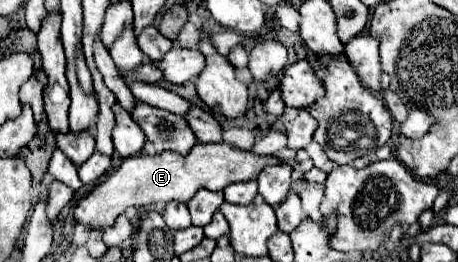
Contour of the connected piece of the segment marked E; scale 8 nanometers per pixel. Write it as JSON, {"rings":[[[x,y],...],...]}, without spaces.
{"rings":[[[197,142],[185,156],[175,152],[163,152],[155,156],[137,154],[125,158],[119,170],[115,170],[107,180],[97,184],[75,208],[75,222],[89,228],[107,228],[111,222],[125,212],[125,208],[167,204],[171,200],[189,202],[199,188],[223,190],[233,182],[255,180],[259,172],[269,164],[281,164],[281,158],[259,156],[251,150],[239,150],[229,144],[201,144]]]}

